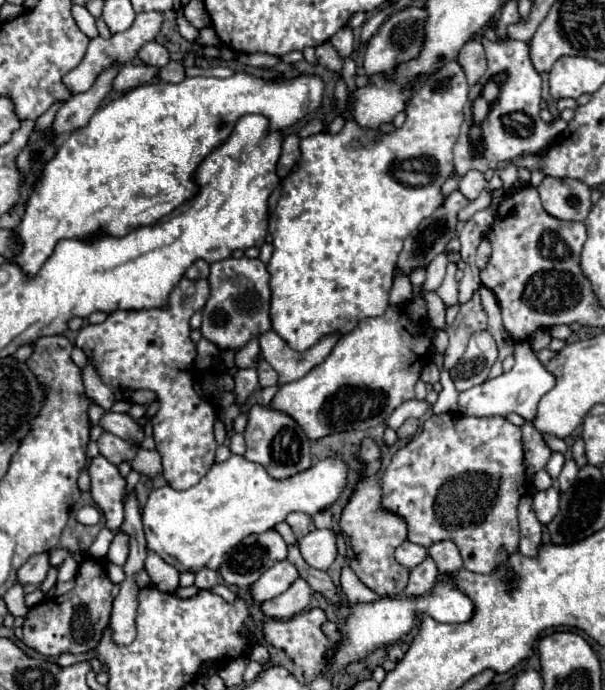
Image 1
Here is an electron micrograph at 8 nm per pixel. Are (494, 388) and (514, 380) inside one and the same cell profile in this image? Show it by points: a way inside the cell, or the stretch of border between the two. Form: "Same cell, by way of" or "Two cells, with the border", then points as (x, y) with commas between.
Same cell, by way of (505, 388)

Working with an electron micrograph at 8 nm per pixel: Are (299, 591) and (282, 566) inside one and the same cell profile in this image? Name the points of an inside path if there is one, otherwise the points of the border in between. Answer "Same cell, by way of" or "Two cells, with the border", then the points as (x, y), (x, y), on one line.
Two cells, with the border (261, 603), (264, 603), (269, 599), (273, 599), (273, 597), (278, 597), (279, 595), (281, 595), (281, 593), (284, 593), (299, 578)

